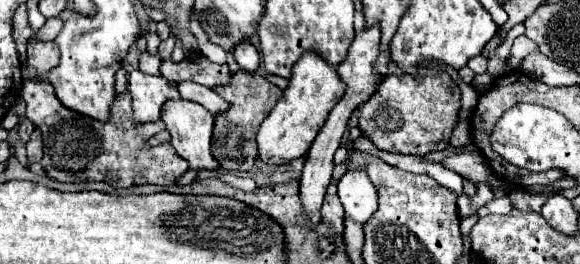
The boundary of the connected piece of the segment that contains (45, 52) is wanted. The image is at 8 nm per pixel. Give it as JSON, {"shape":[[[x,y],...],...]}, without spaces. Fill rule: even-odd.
{"shape":[[[31,38],[27,44],[27,64],[31,64],[35,72],[49,72],[55,68],[55,64],[59,64],[59,50],[55,48],[55,42]]]}

